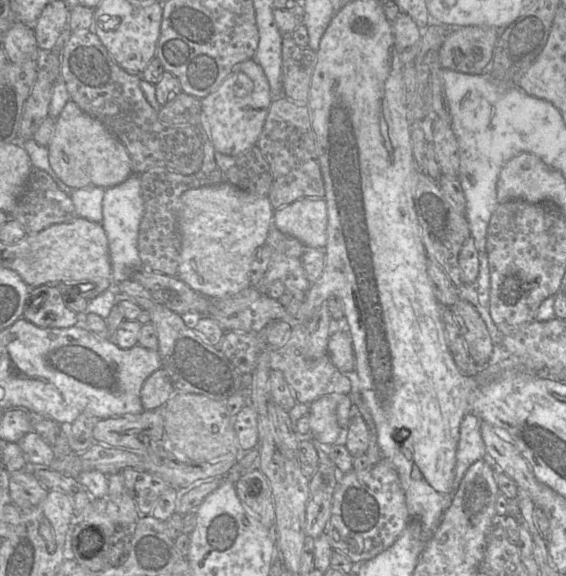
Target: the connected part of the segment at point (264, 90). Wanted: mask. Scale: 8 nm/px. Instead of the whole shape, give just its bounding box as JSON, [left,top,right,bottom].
[201,58,271,156]

